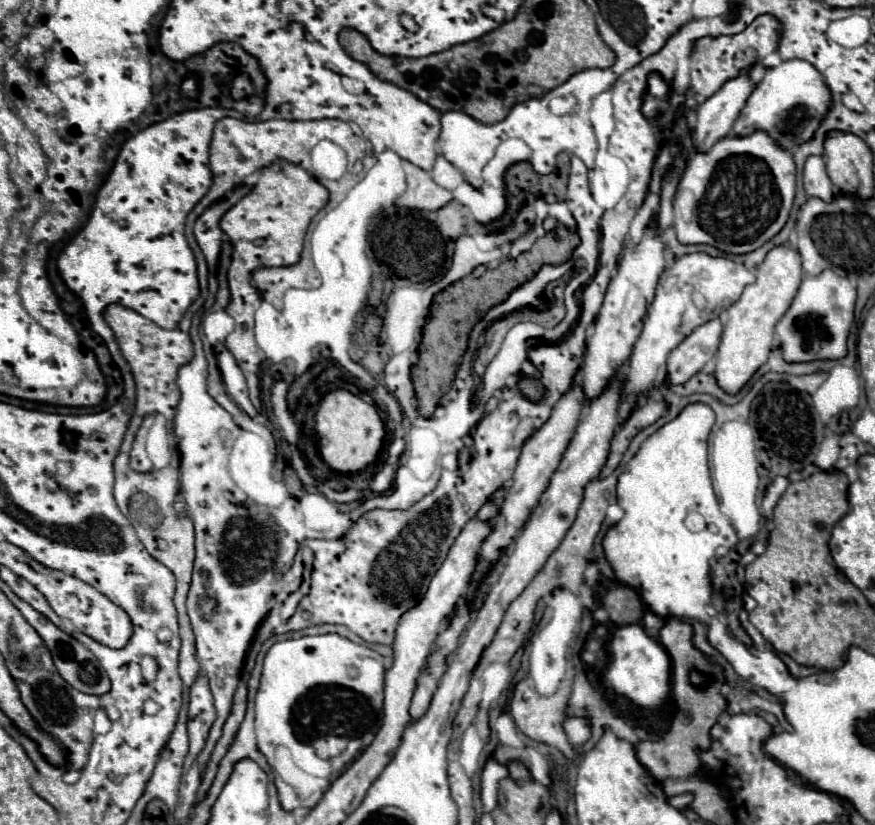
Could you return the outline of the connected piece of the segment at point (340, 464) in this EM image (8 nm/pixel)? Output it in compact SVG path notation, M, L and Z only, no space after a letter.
M348 390L330 392L316 412L316 434L318 450L322 460L340 474L352 474L364 470L370 462L375 462L385 438L385 424L378 418L376 410L362 398L350 394Z

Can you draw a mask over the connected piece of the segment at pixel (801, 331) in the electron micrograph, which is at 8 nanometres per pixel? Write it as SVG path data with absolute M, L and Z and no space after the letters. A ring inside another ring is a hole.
M826 270L818 276L804 278L788 312L776 324L776 340L786 362L840 360L846 356L846 340L854 322L856 288L848 278Z

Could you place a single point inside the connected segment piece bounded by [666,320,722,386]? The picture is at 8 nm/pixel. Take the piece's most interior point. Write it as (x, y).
(700, 347)

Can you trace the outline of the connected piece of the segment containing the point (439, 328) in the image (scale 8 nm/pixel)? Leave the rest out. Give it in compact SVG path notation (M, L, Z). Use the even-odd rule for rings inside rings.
M554 232L546 234L544 238L540 238L530 252L524 252L520 256L532 258L516 258L516 260L506 260L502 262L496 270L486 270L486 274L482 278L462 278L454 284L450 284L446 290L438 292L436 298L432 300L430 306L430 320L424 326L424 336L420 342L420 360L416 364L416 368L412 368L412 382L414 382L414 390L416 390L416 398L418 398L418 412L424 418L432 418L436 406L440 404L440 398L450 390L450 384L456 376L456 370L462 362L462 356L468 348L468 334L472 332L474 324L496 304L502 304L502 300L506 300L506 296L510 296L510 292L514 292L514 288L522 286L526 280L530 280L540 266L544 264L560 264L560 240L556 238Z

